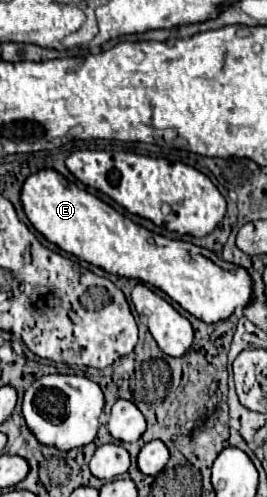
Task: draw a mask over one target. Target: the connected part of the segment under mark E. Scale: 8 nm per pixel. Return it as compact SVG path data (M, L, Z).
M53 169L29 175L23 183L21 201L31 225L59 249L73 253L107 273L155 285L187 313L205 323L223 321L235 311L235 305L245 307L251 301L251 277L243 267L227 263L193 243L147 231L99 197L69 183Z

